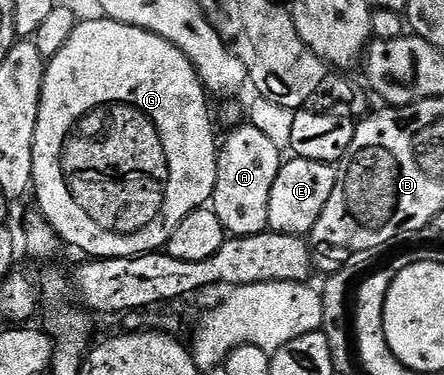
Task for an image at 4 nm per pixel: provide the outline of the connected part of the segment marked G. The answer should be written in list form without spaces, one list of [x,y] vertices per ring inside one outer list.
[[[95,16],[77,21],[70,40],[52,58],[47,59],[44,68],[44,83],[38,108],[38,128],[34,132],[34,172],[32,190],[36,202],[40,205],[43,221],[52,227],[52,231],[61,243],[81,250],[84,256],[94,258],[137,258],[140,254],[154,254],[167,247],[174,228],[182,224],[190,212],[207,207],[212,201],[214,180],[216,179],[216,155],[218,153],[218,134],[212,131],[214,114],[208,111],[209,95],[204,83],[192,67],[192,62],[174,44],[162,36],[134,28],[130,24],[116,22],[112,18]]]

